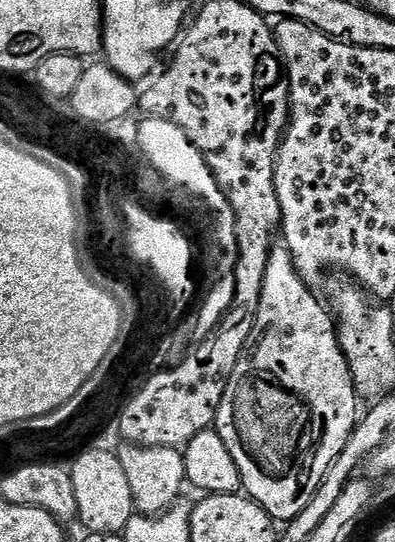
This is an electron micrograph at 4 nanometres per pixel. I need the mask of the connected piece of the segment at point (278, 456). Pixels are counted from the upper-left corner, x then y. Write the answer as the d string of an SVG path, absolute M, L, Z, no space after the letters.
M286 246L271 247L268 269L264 269L264 289L260 293L258 312L254 318L254 324L250 326L244 349L236 361L236 369L232 369L232 377L226 383L224 397L218 406L218 416L214 419L214 427L218 436L224 441L228 453L232 453L232 461L236 461L236 469L240 469L242 491L255 503L259 503L275 521L294 519L296 513L300 513L300 509L304 509L304 505L308 505L308 501L312 501L320 481L324 481L324 473L328 473L328 465L332 465L332 461L336 461L336 457L340 457L348 437L354 432L360 418L360 410L358 411L360 396L354 390L354 378L350 376L350 367L346 364L342 346L338 344L335 316L328 310L327 304L325 307L310 291L313 291L311 284L305 283L300 277L296 265L292 261L292 253L288 253Z

